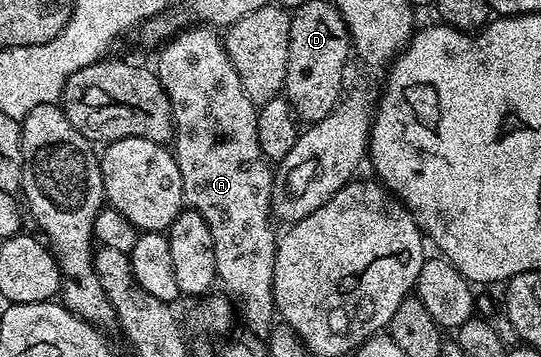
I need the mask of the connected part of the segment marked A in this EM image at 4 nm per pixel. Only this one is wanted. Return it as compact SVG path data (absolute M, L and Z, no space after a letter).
M195 23L192 29L186 27L180 28L170 40L166 42L158 50L159 58L153 62L155 73L159 77L161 87L165 91L165 95L169 95L169 103L171 104L171 114L173 115L173 123L175 124L175 136L173 138L173 152L175 162L181 171L181 187L183 188L183 199L188 209L196 209L201 215L201 219L205 219L205 223L209 223L209 231L213 235L213 255L217 259L217 267L215 268L215 276L218 284L223 287L226 296L243 312L243 321L255 333L266 335L270 333L273 322L276 320L275 296L273 295L273 263L275 262L275 243L277 233L271 230L271 221L273 222L273 212L271 209L271 188L275 182L273 176L272 162L268 161L267 156L261 151L261 145L257 143L257 107L249 99L249 95L245 95L245 87L241 87L241 79L237 75L237 69L233 67L233 63L229 59L226 49L223 47L223 37L220 30L208 24Z

